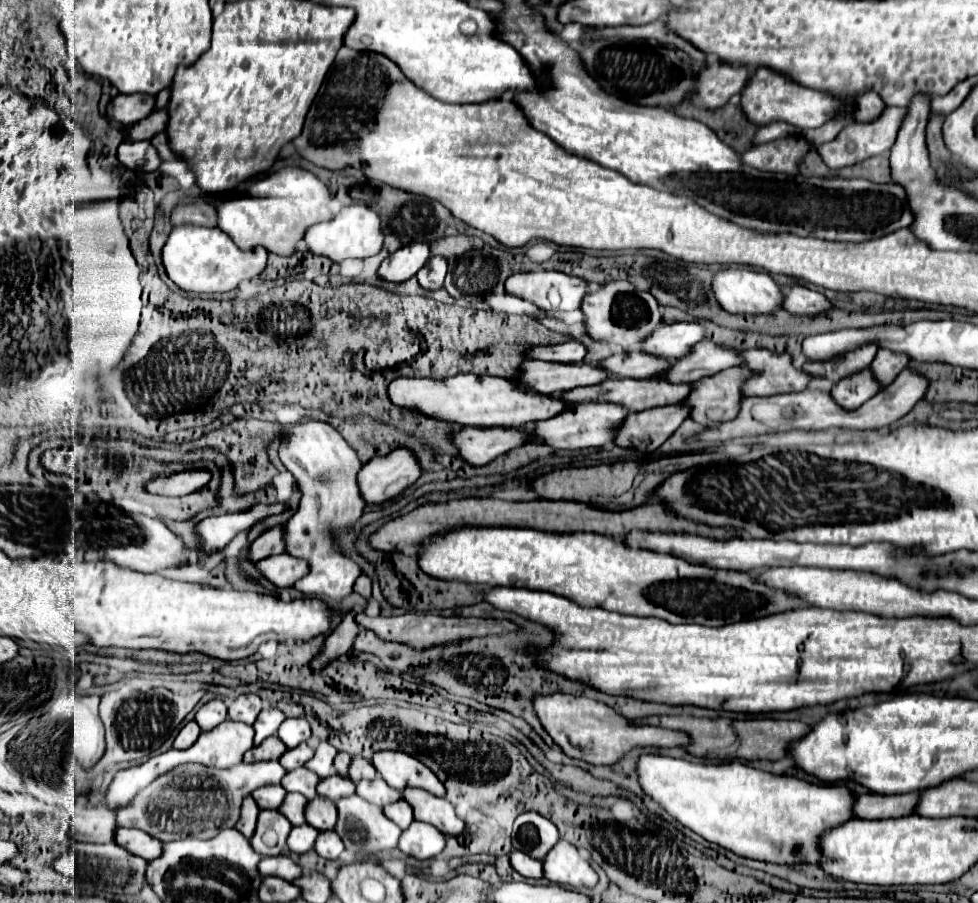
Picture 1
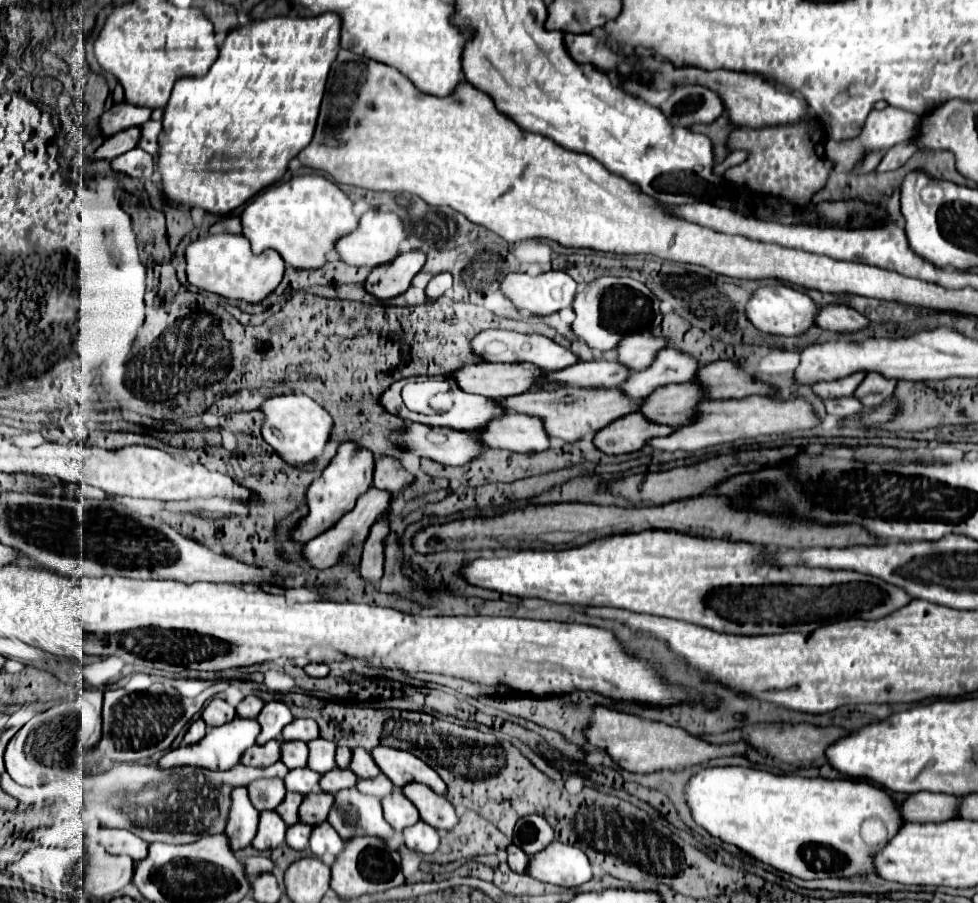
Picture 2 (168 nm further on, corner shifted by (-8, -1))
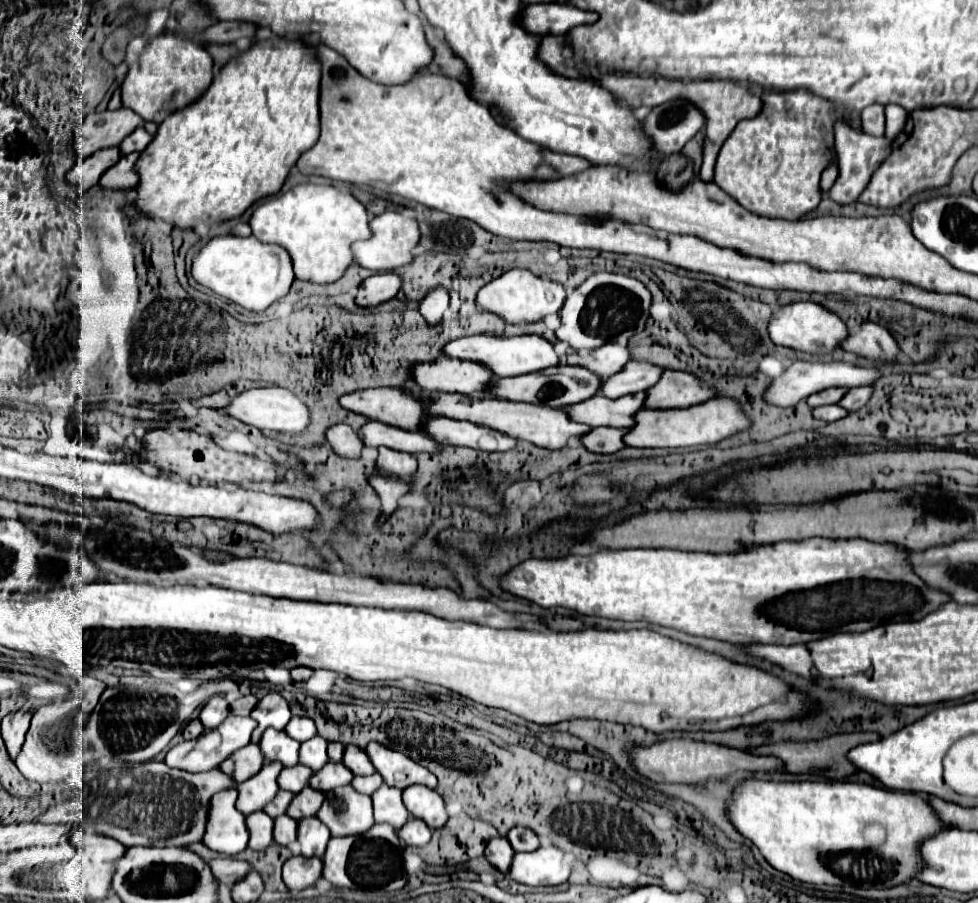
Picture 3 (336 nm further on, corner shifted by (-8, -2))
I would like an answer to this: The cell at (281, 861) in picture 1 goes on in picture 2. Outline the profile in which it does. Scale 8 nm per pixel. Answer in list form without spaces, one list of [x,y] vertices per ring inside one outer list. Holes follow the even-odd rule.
[[[263,855],[241,859],[241,863],[245,863],[245,873],[249,875],[249,881],[253,881],[257,875],[261,875],[265,871],[273,871],[273,861]]]

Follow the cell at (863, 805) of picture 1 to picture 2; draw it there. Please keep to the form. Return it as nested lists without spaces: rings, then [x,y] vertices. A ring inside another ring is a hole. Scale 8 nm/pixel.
[[[921,791],[911,795],[905,803],[899,805],[905,821],[913,823],[941,823],[955,819],[957,797],[945,793]]]

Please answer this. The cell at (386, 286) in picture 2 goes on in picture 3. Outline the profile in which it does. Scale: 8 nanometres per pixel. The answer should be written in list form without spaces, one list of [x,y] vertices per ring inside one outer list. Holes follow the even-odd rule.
[[[383,272],[373,274],[359,286],[359,294],[355,302],[359,306],[377,306],[381,302],[387,302],[397,296],[401,290],[401,276],[395,272]]]

